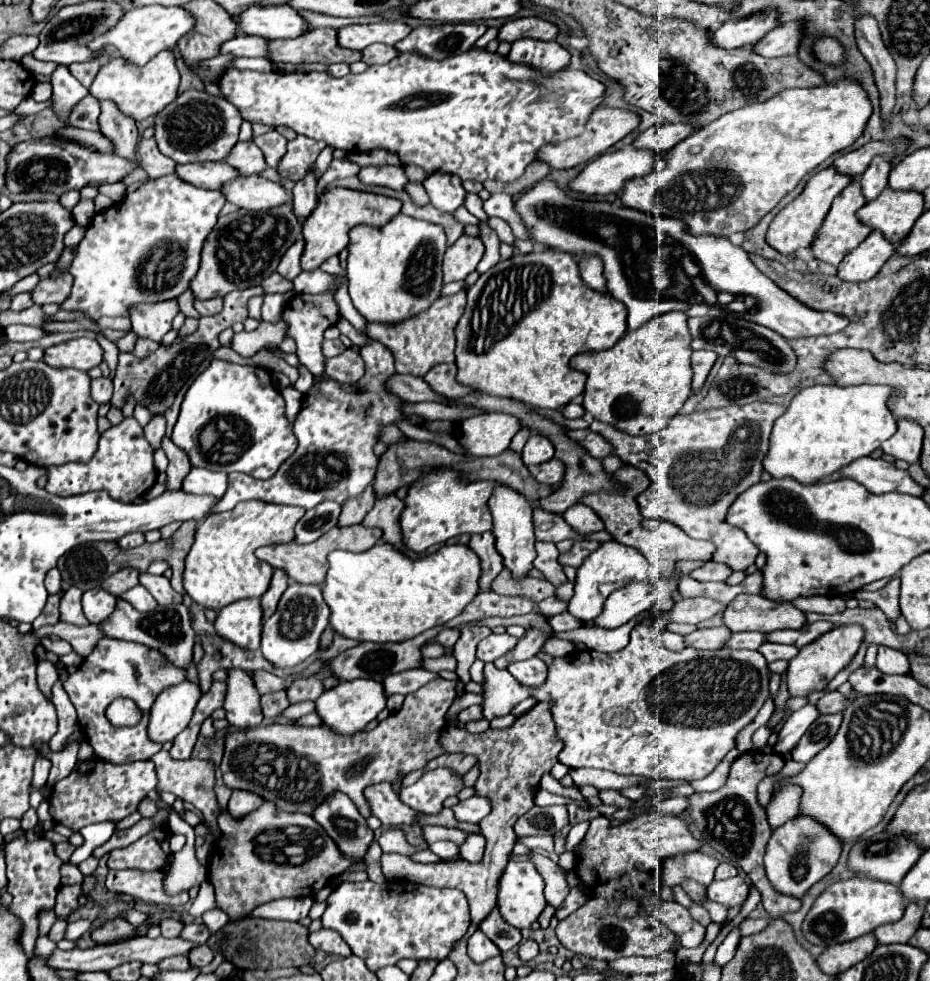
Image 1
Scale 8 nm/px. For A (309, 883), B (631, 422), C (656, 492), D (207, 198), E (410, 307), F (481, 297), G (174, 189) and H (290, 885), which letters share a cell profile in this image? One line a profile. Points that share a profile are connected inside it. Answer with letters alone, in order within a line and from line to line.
A H
B
C
D G
E
F

